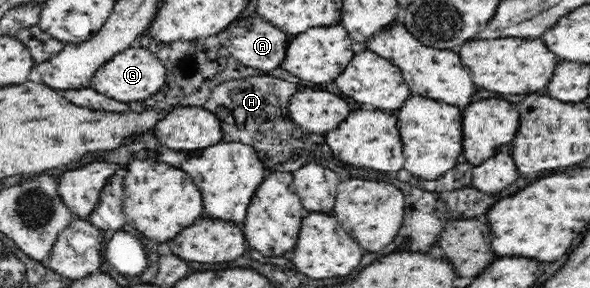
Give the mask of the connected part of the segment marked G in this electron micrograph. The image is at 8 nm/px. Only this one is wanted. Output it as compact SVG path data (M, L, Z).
M129 47L114 54L113 58L101 65L101 68L91 78L91 86L97 92L111 96L119 102L135 102L135 100L149 98L161 90L166 83L165 76L167 76L167 70L153 52L143 50L141 47Z

